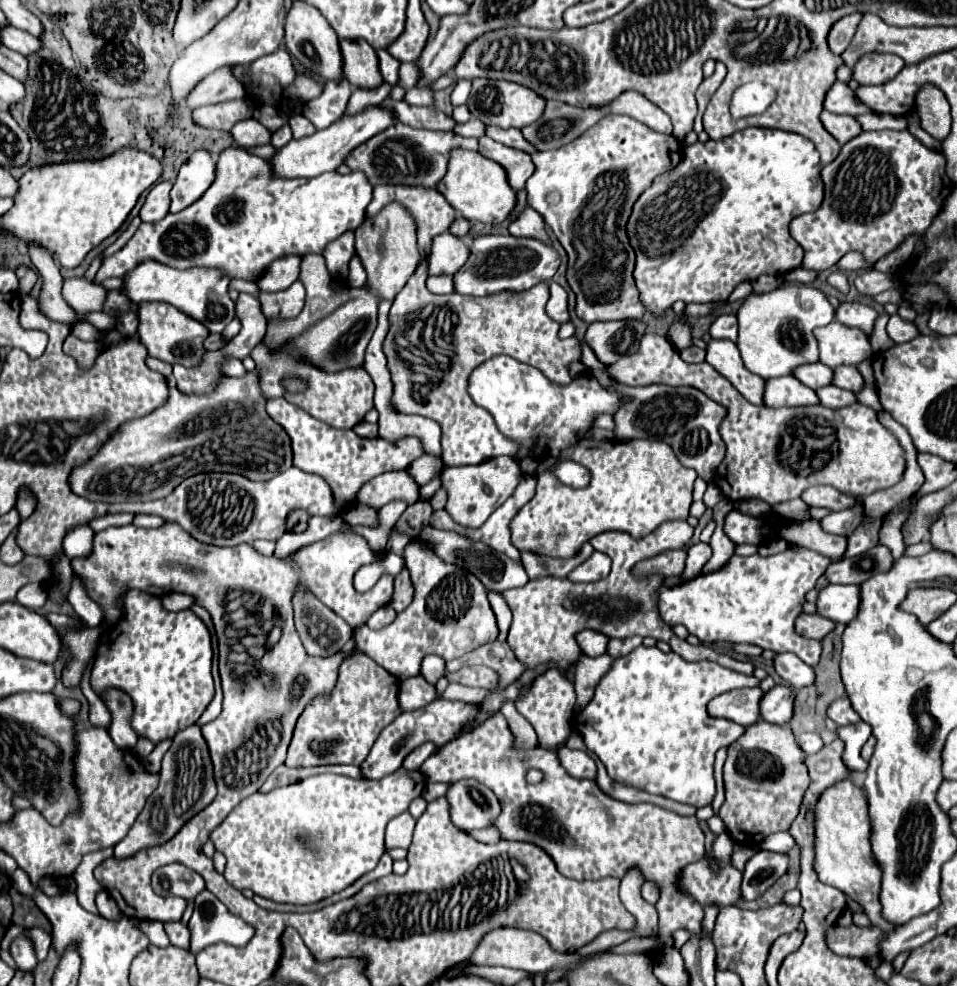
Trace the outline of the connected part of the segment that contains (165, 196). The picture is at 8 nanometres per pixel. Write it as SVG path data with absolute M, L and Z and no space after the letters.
M157 182L151 192L147 194L145 198L145 204L139 212L139 218L143 222L157 222L161 218L167 216L167 210L169 210L169 190L171 190L171 182Z

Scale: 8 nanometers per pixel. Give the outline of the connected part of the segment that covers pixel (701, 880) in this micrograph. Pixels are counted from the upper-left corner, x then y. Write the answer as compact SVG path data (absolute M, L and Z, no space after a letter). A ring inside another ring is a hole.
M727 832L719 834L713 842L713 848L711 852L695 862L695 864L689 864L683 874L681 874L681 886L687 894L691 894L701 906L709 906L709 904L717 904L717 906L731 906L735 904L741 894L739 894L739 886L741 886L741 872L731 864L731 852L733 852L733 840ZM711 862L717 862L717 868L711 868Z

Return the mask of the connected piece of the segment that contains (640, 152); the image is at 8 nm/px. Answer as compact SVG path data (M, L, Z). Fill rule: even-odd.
M611 114L599 120L599 124L591 126L571 144L557 150L535 152L531 156L535 174L527 180L527 204L543 216L545 224L551 226L557 240L567 250L567 282L577 296L575 312L587 324L607 320L641 320L645 314L645 306L639 302L639 292L633 282L635 252L627 240L625 224L639 194L651 186L655 176L673 168L669 158L671 142L671 136L657 134L629 116Z

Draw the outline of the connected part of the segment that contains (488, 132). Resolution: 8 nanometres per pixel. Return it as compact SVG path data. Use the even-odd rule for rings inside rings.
M485 126L485 136L489 136L491 140L495 142L501 142L505 146L511 146L511 148L517 148L517 150L523 150L527 154L533 154L535 148L521 136L521 130L517 128L509 128L509 130L503 130L499 126Z

